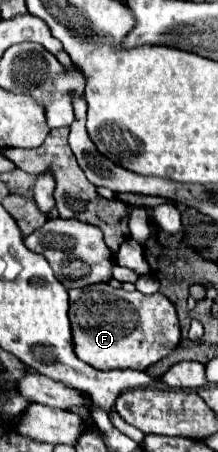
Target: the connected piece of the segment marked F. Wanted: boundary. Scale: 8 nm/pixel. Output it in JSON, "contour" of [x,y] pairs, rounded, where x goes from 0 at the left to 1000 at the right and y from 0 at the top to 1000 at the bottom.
{"contour":[[[500,628],[317,642],[317,712],[335,721],[335,779],[353,779],[353,792],[427,810],[436,819],[518,819],[518,814],[665,819],[693,805],[729,801],[739,792],[775,788],[821,765],[830,748],[812,690],[739,646],[665,655],[628,642],[619,646],[528,642]]]}

